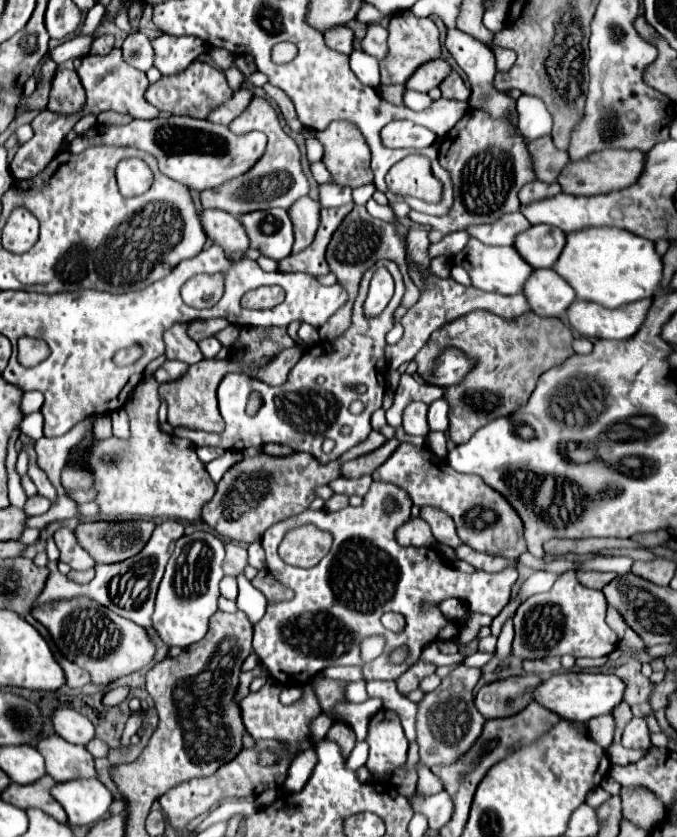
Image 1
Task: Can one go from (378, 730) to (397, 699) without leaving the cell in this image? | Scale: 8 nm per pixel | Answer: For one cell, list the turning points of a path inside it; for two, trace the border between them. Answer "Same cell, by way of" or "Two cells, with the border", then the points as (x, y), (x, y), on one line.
Two cells, with the border (384, 708), (395, 710), (398, 713), (408, 743)

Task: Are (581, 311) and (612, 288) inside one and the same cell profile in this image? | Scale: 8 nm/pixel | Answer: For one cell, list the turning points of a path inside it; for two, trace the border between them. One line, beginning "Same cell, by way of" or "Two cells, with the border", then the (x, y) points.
Two cells, with the border (577, 299), (595, 302), (611, 309), (621, 308), (646, 298), (653, 299)

